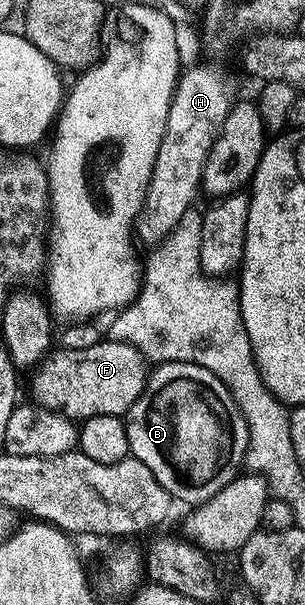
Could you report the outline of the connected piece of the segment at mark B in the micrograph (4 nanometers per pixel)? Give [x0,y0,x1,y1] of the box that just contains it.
[124,363,248,505]

